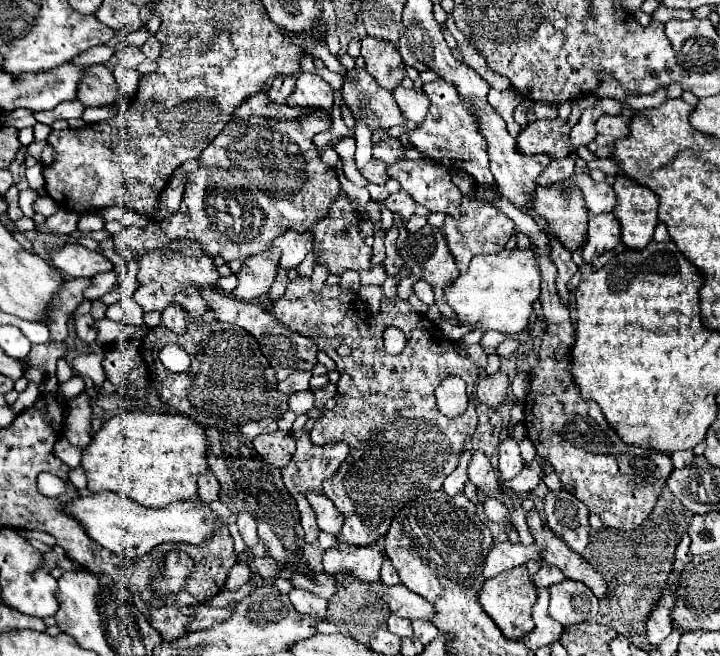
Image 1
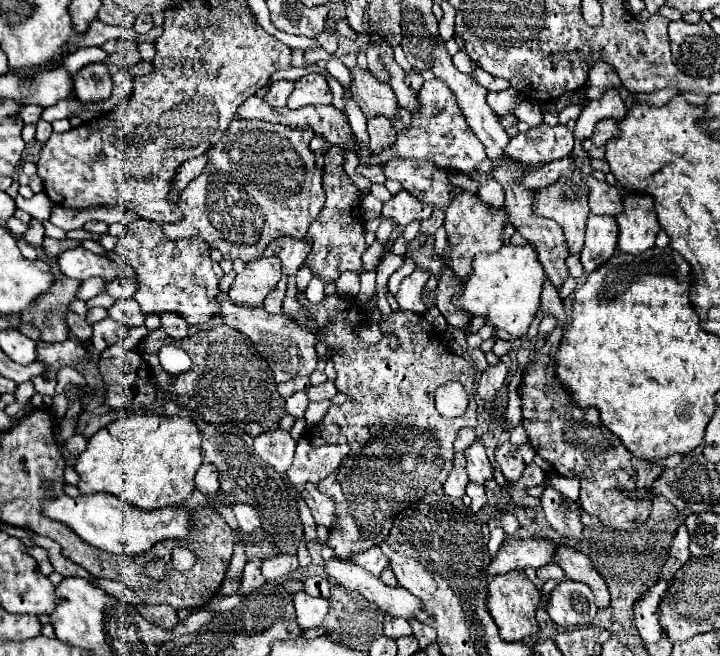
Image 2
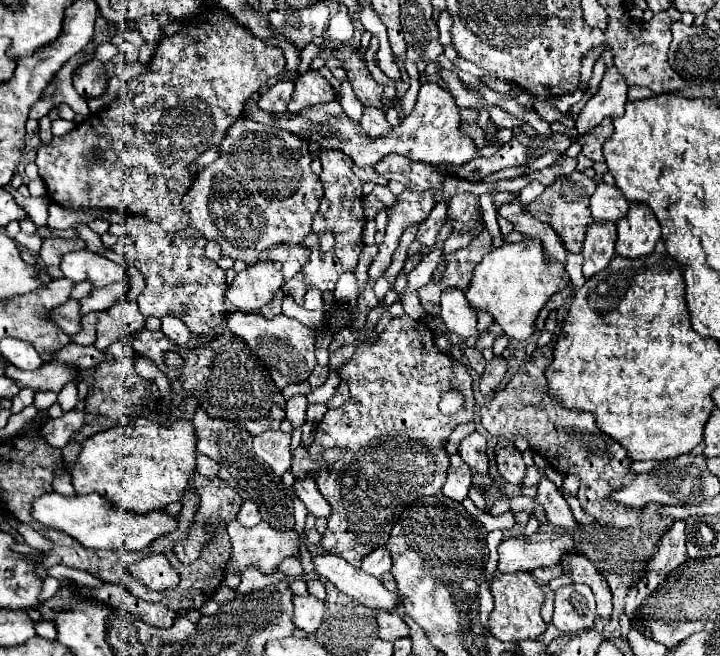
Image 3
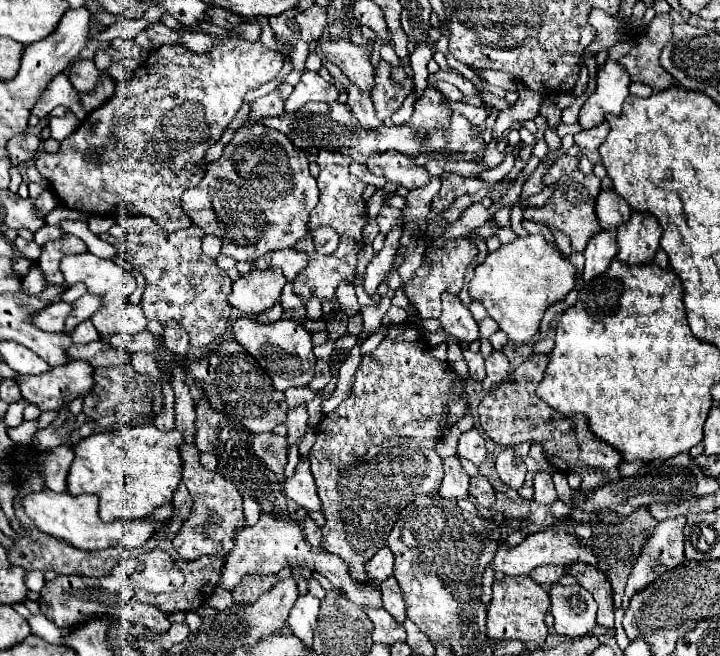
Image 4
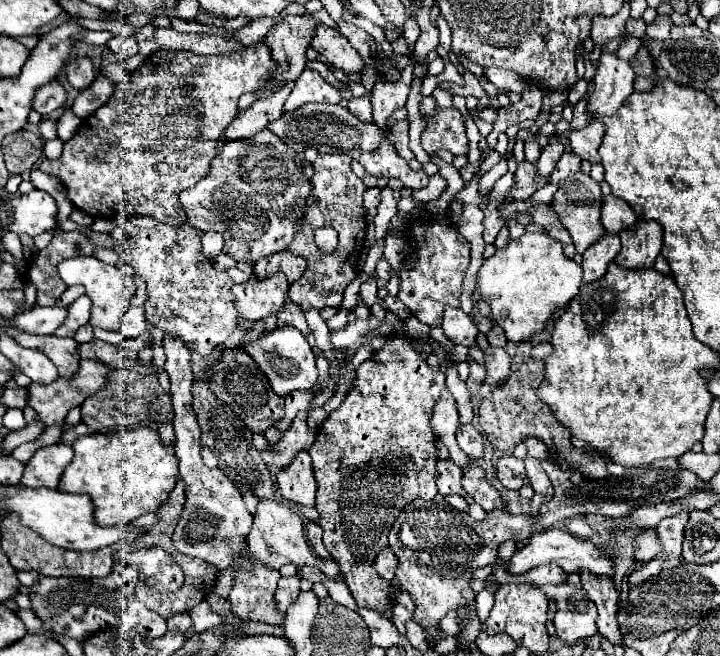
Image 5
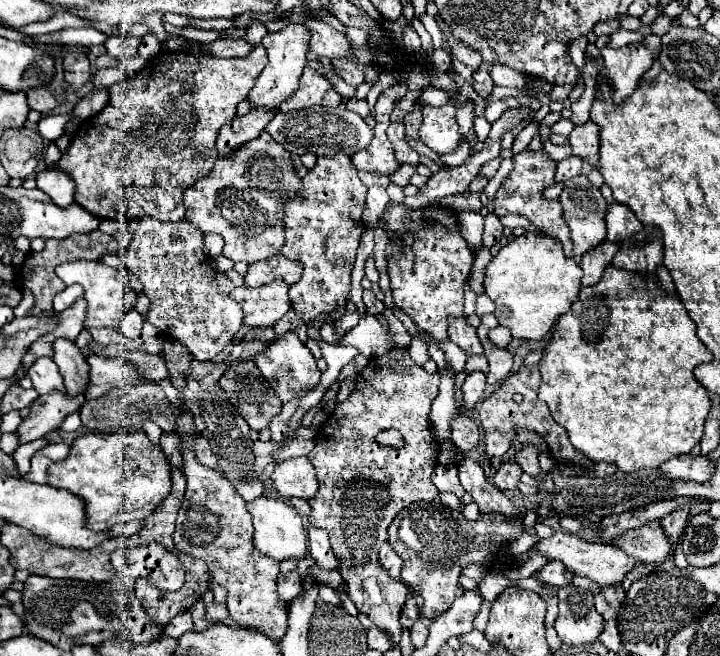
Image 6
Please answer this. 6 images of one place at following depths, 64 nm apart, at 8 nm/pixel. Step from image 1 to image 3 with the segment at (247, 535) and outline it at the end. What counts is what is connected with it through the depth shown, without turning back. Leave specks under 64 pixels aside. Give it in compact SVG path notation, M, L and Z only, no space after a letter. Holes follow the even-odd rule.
M250 500L244 502L242 508L240 508L238 522L240 522L242 526L256 526L260 520L262 520L262 516L260 516L260 512L258 512L258 506L256 506L254 502L250 502Z

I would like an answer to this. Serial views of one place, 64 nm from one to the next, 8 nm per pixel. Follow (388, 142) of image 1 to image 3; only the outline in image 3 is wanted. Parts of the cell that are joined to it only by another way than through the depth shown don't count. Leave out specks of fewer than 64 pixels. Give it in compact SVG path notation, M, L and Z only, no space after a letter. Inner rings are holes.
M364 106L362 108L362 118L360 118L360 126L364 128L364 132L372 138L382 136L384 132L390 132L390 124L384 118L384 112L378 108L370 108Z

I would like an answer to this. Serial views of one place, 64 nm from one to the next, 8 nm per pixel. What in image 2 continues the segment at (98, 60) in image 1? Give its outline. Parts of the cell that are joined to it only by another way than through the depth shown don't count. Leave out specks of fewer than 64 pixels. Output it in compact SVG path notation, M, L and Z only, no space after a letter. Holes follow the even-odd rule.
M80 48L78 52L68 54L66 60L62 60L62 66L66 72L76 74L80 68L94 62L104 62L104 60L106 60L106 52L102 48Z

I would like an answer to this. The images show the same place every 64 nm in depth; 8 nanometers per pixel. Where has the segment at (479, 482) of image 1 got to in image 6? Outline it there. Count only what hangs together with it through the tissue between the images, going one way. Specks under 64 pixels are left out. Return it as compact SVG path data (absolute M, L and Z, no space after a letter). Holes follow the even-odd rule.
M462 414L454 416L454 420L450 422L450 430L452 430L450 438L458 450L468 452L468 450L476 448L480 434L478 434L478 426L474 424L472 418L462 416Z

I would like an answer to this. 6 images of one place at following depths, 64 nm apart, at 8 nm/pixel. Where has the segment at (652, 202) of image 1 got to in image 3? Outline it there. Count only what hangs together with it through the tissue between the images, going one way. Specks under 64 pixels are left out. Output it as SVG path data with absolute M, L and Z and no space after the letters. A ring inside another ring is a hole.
M630 204L630 212L618 224L616 254L624 258L648 256L654 252L656 242L662 238L660 224L652 208L644 204Z

